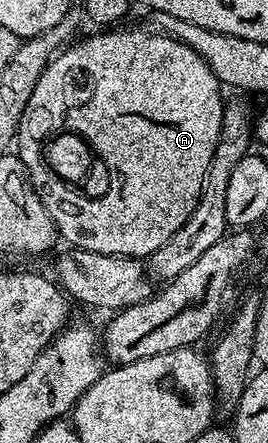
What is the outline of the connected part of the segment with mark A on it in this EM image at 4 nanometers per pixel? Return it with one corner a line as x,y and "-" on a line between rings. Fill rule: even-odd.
123,28
95,32
99,34
68,45
48,61
35,85
35,94
47,94
47,103
43,106
43,114
36,118
34,105
24,108
17,135
17,153
25,164
32,188
53,220
58,237
62,241
64,238
68,247
143,260
185,224
199,203
205,172
209,160
213,160
213,148
219,143
225,98
219,95
219,78
189,44
154,28
119,29
-
71,106
87,106
87,119
81,134
98,161
107,165
107,191
100,198
87,198
84,202
79,202
79,194
75,191
78,189
57,177
44,158
44,139
71,126

